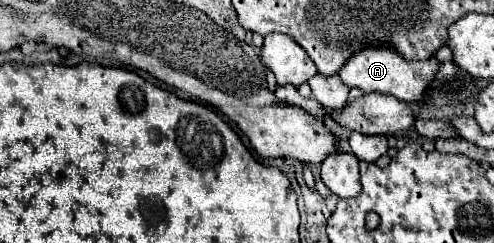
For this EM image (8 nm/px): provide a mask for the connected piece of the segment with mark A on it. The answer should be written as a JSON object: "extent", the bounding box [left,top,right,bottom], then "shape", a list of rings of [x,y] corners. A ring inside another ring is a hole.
{"extent":[338,44,438,104],"shape":[[[370,44],[352,58],[346,60],[344,68],[338,70],[338,76],[348,88],[360,88],[362,92],[380,92],[392,94],[406,104],[420,104],[426,100],[426,90],[438,72],[438,60],[428,58],[422,62],[408,62],[390,44]]]}

